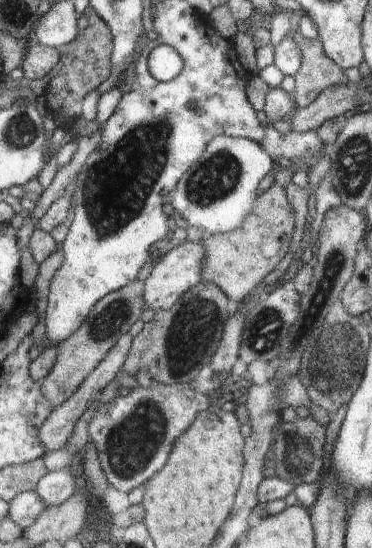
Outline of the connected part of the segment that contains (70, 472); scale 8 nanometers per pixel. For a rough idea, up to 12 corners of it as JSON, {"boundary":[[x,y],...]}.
{"boundary":[[78,467],[50,471],[35,490],[46,507],[73,494]]}

